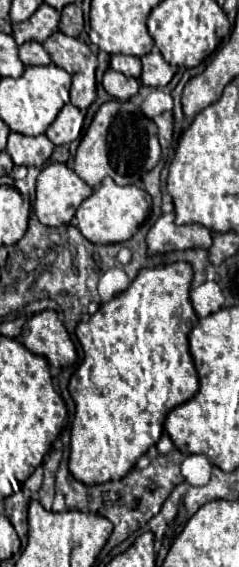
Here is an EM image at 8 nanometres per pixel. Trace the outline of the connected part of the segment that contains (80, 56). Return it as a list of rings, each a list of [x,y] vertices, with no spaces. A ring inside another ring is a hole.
[[[61,31],[53,33],[43,43],[43,47],[55,65],[63,67],[67,73],[73,75],[73,85],[69,91],[71,103],[85,111],[97,97],[97,53],[93,53],[87,43],[75,37],[67,37]]]

